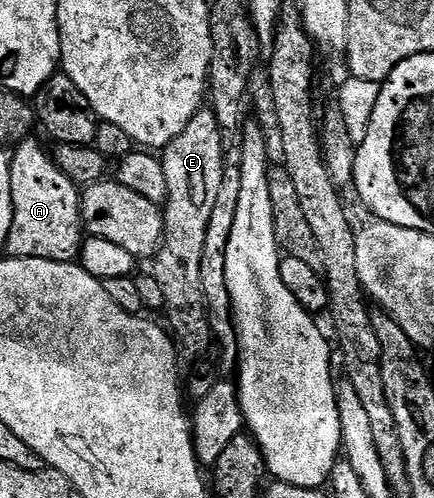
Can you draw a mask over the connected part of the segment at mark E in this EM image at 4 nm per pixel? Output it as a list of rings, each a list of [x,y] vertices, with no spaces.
[[[203,108],[196,112],[196,116],[192,116],[192,120],[188,120],[188,128],[184,128],[184,132],[180,132],[176,140],[168,143],[160,154],[164,177],[168,180],[168,196],[162,212],[164,220],[162,244],[152,259],[154,265],[152,275],[160,286],[160,292],[164,292],[164,316],[170,321],[169,329],[179,339],[186,338],[180,342],[180,346],[183,351],[186,349],[190,354],[200,353],[212,342],[210,319],[206,316],[206,301],[200,288],[200,260],[204,256],[204,236],[208,233],[208,219],[212,216],[216,196],[220,196],[220,182],[224,179],[224,170],[228,165],[226,150],[222,147],[222,138],[224,134],[218,129],[218,121],[213,110]]]

